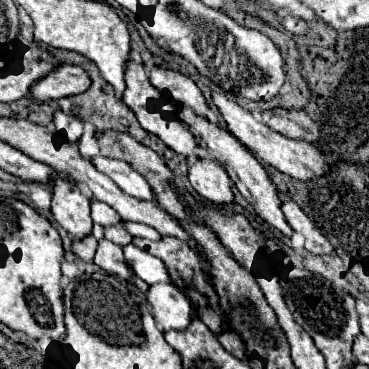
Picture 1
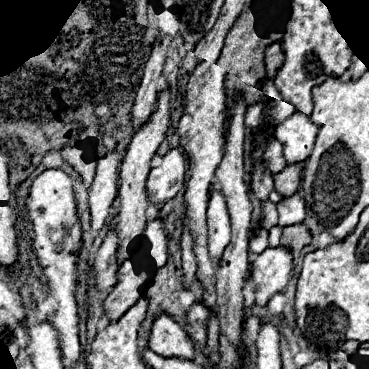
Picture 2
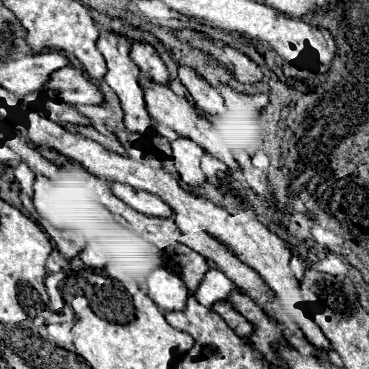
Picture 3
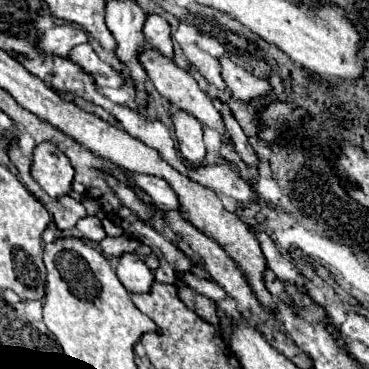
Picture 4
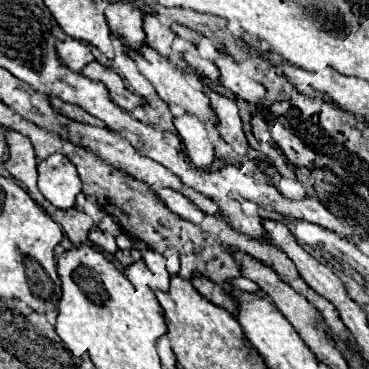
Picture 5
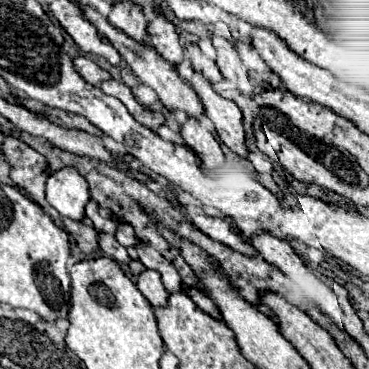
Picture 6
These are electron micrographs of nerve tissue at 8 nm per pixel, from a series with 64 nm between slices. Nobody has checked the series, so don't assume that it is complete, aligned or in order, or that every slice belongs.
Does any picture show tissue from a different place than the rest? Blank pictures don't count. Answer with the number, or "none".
none

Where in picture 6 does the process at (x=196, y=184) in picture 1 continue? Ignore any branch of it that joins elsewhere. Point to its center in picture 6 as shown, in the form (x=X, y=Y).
(x=199, y=141)

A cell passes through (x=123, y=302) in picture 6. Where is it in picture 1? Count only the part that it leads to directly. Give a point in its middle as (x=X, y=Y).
(x=120, y=357)

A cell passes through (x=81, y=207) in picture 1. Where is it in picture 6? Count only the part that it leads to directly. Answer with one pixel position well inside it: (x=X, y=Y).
(x=67, y=191)

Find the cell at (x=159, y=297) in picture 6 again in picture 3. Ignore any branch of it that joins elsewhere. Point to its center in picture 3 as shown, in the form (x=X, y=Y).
(x=167, y=290)

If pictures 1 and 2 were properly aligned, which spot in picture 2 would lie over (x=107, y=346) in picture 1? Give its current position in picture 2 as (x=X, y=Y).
(x=367, y=157)

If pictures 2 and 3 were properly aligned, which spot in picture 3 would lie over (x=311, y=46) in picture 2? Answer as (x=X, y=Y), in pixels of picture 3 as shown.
(x=228, y=367)

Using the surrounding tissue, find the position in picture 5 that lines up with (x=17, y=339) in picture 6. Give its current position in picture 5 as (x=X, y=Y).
(x=4, y=321)

